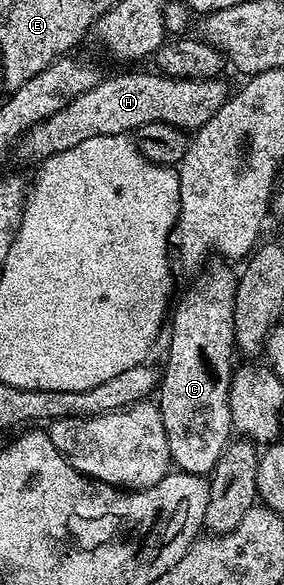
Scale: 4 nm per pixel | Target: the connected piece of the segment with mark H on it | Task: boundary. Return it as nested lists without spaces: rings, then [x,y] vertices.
[[[150,71],[123,72],[108,80],[107,77],[100,79],[97,86],[85,90],[85,94],[69,102],[69,106],[24,132],[18,145],[20,158],[35,166],[61,150],[73,150],[73,146],[85,142],[85,138],[125,136],[134,133],[134,128],[142,130],[149,123],[169,123],[180,129],[194,130],[209,122],[229,95],[229,89],[219,78],[175,80],[158,71]]]

